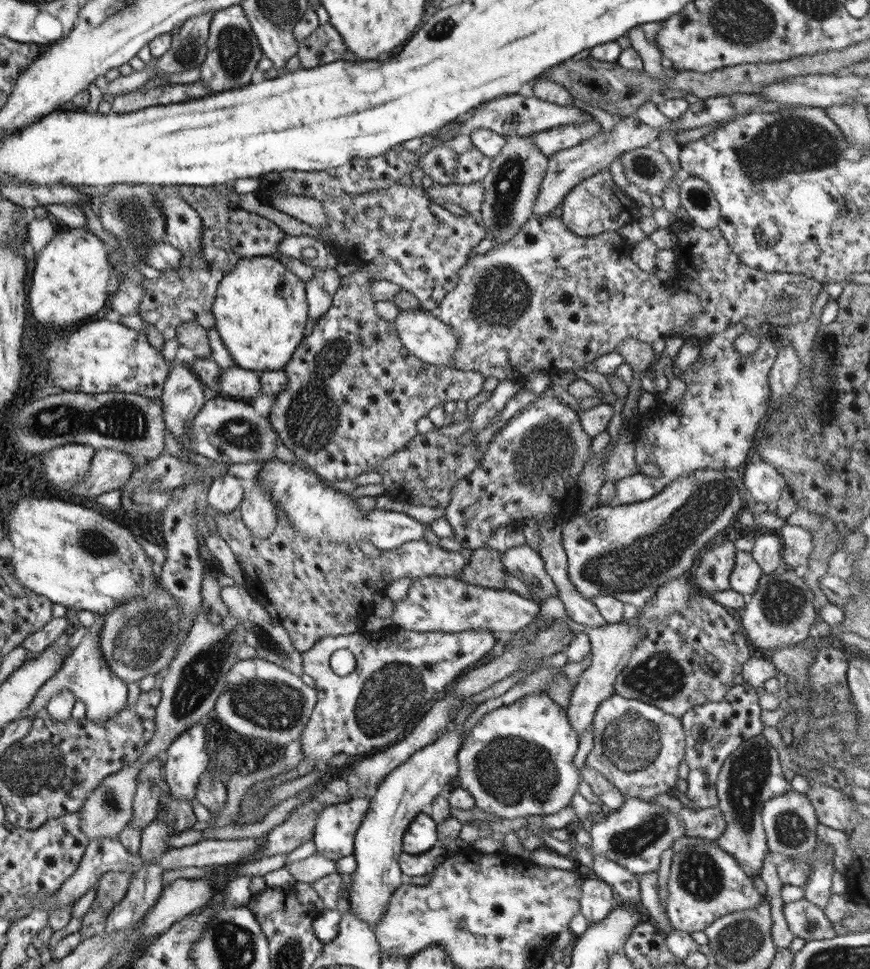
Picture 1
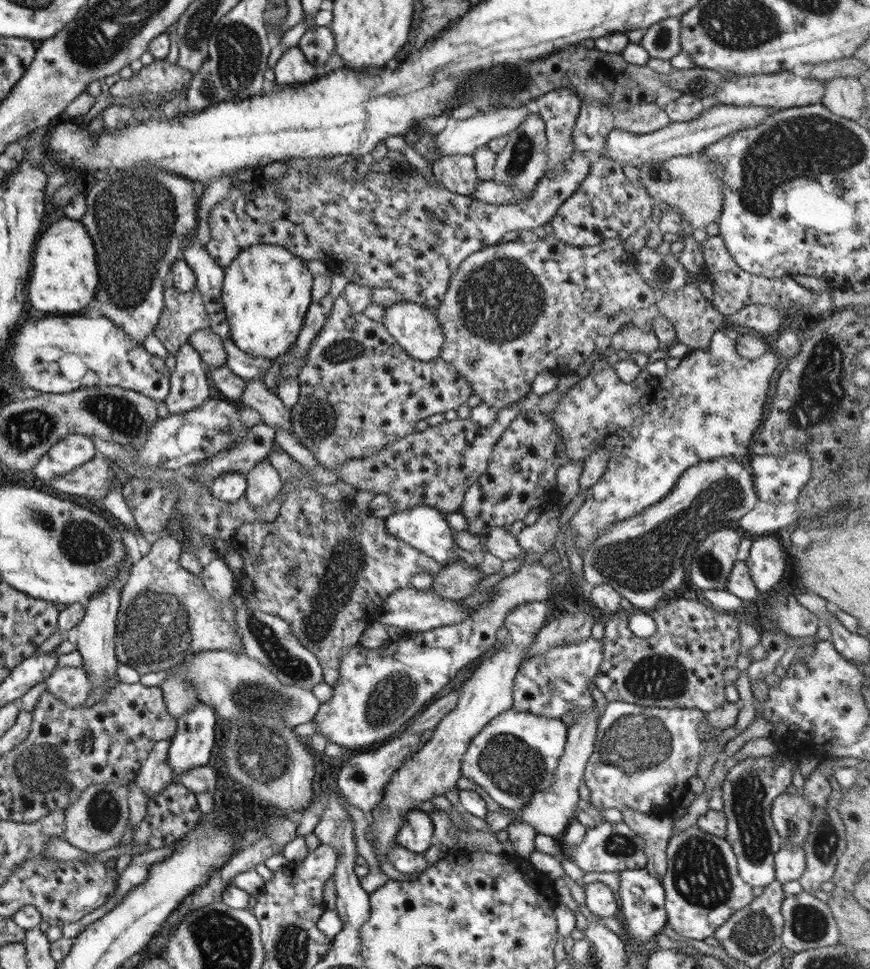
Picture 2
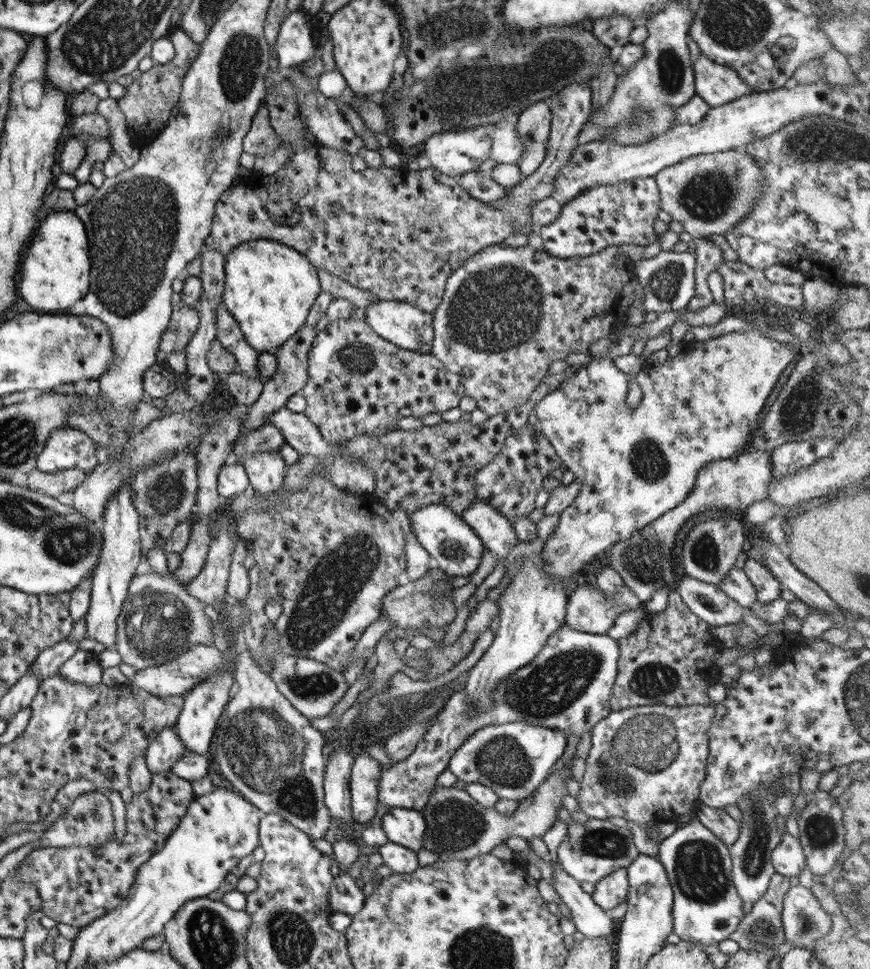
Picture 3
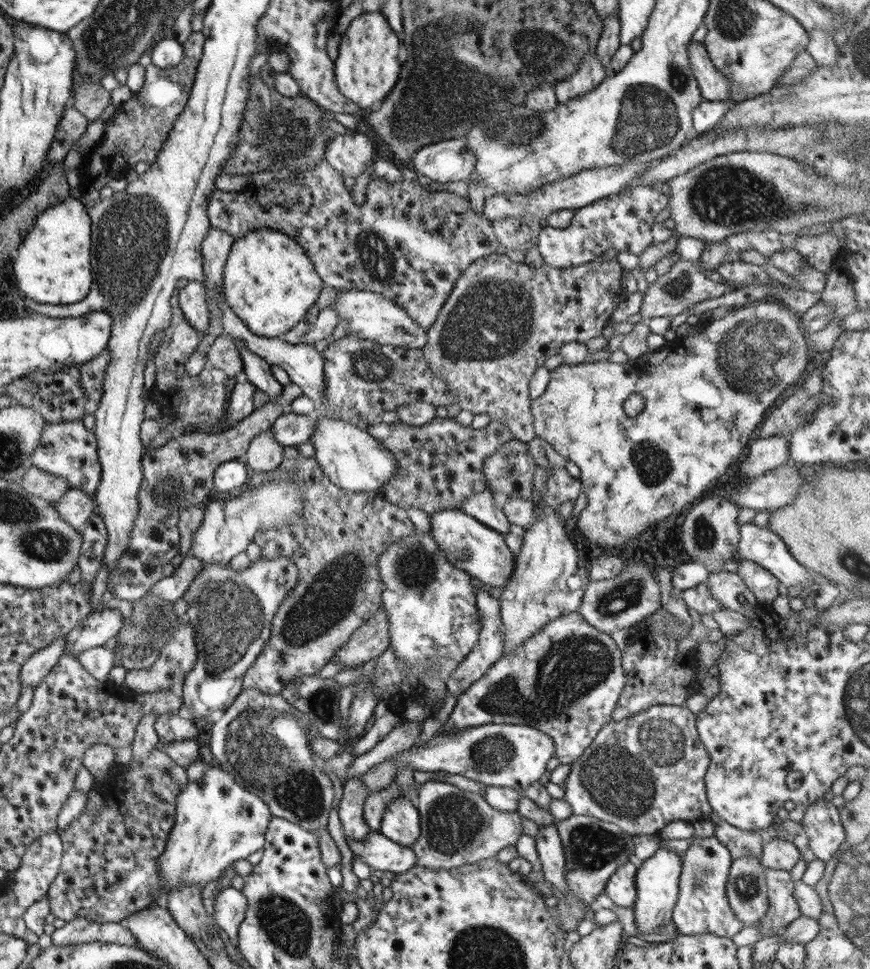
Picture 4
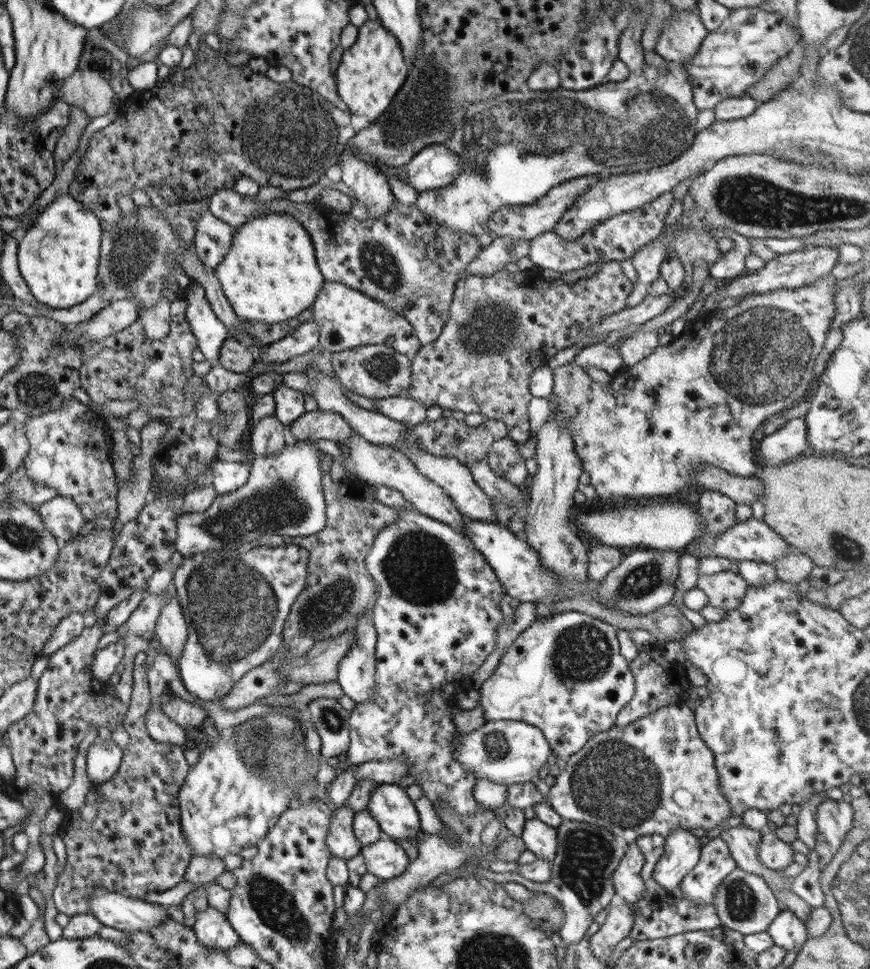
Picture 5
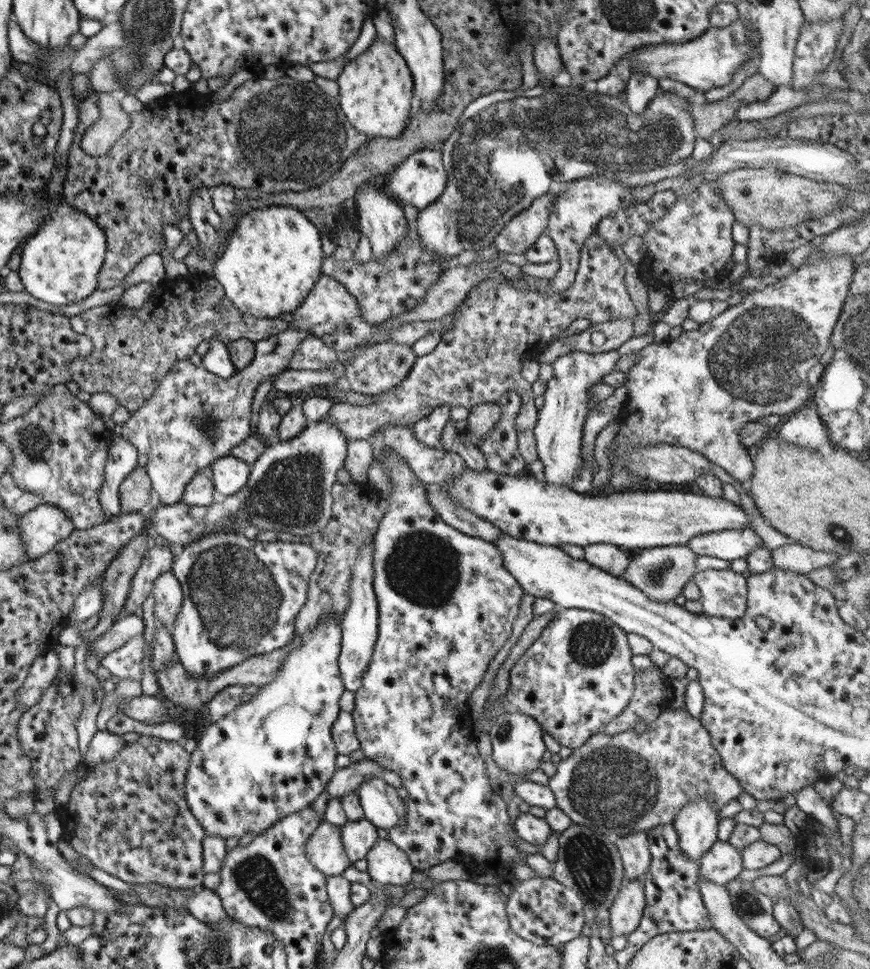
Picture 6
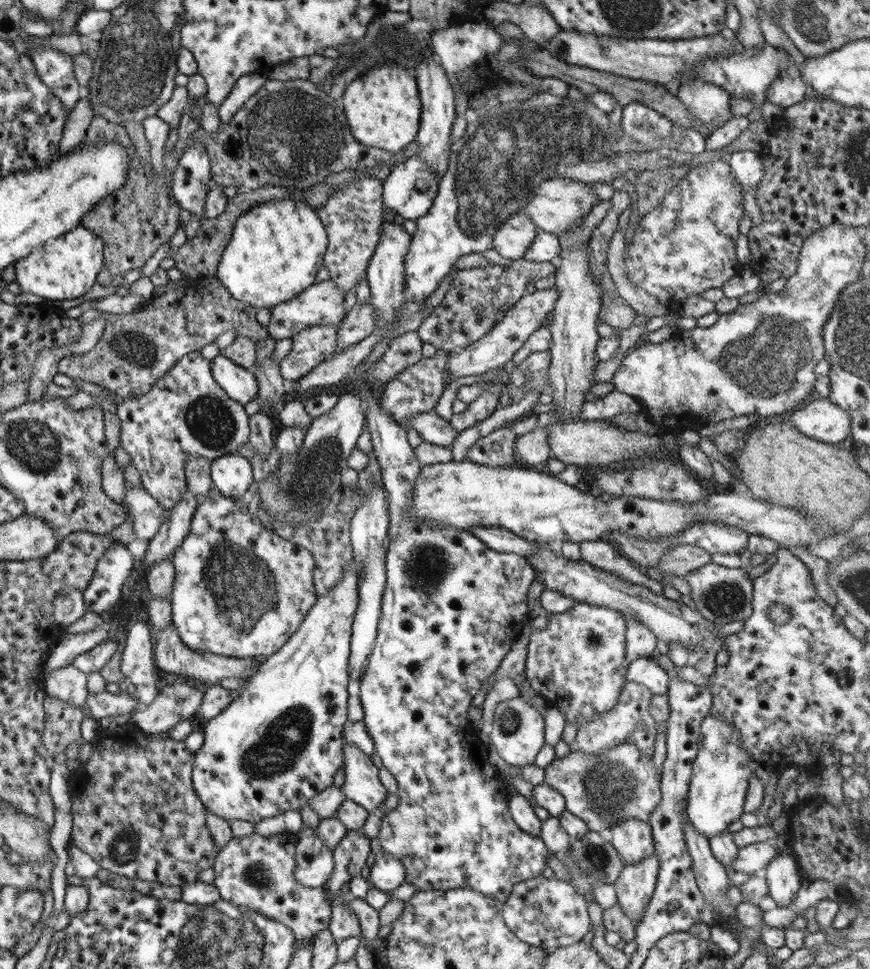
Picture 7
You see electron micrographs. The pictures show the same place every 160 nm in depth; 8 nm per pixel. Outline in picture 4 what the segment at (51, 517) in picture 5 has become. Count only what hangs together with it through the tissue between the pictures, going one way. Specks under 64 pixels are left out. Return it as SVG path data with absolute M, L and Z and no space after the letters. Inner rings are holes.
M68 488L53 507L59 518L75 531L80 531L83 524L94 514L91 497L79 488Z

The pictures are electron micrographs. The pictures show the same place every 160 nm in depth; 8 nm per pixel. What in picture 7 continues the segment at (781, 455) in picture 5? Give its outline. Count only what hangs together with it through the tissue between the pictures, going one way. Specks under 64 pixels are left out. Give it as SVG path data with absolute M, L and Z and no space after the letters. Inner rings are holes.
M827 398L806 401L799 408L793 410L789 420L801 434L831 445L845 441L849 434L847 413Z

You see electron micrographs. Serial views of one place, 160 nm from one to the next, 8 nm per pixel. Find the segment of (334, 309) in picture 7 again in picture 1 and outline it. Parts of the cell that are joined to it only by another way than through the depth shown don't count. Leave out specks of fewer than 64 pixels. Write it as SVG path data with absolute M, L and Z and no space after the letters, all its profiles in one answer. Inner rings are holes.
M399 309L393 320L399 340L408 352L415 358L437 366L452 366L452 354L458 345L459 337L452 331L451 327L435 317L434 312L418 309Z

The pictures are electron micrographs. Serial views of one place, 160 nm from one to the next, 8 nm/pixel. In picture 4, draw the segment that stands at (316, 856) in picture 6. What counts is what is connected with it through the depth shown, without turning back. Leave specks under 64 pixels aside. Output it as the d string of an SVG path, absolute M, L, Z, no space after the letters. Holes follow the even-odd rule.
M360 775L345 781L342 786L342 797L337 811L339 822L343 827L343 836L348 844L363 840L370 832L362 819L363 803L367 795Z

